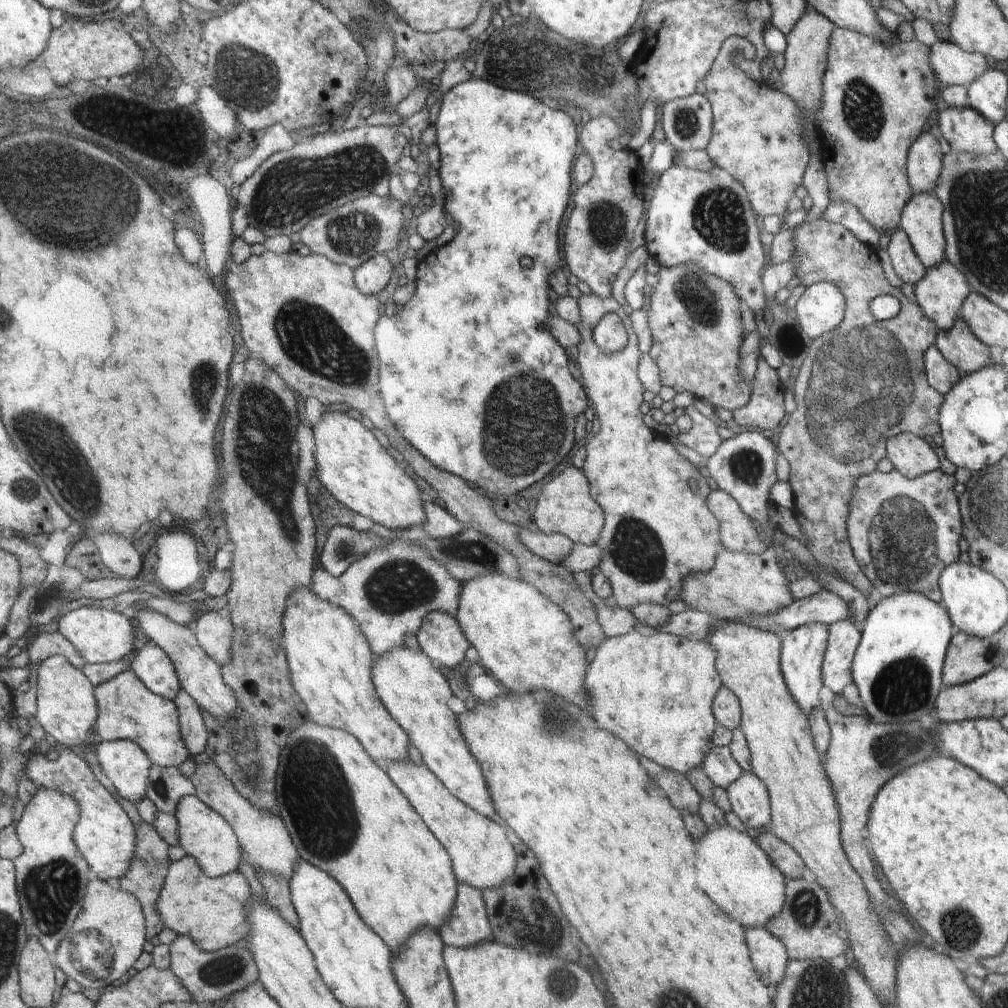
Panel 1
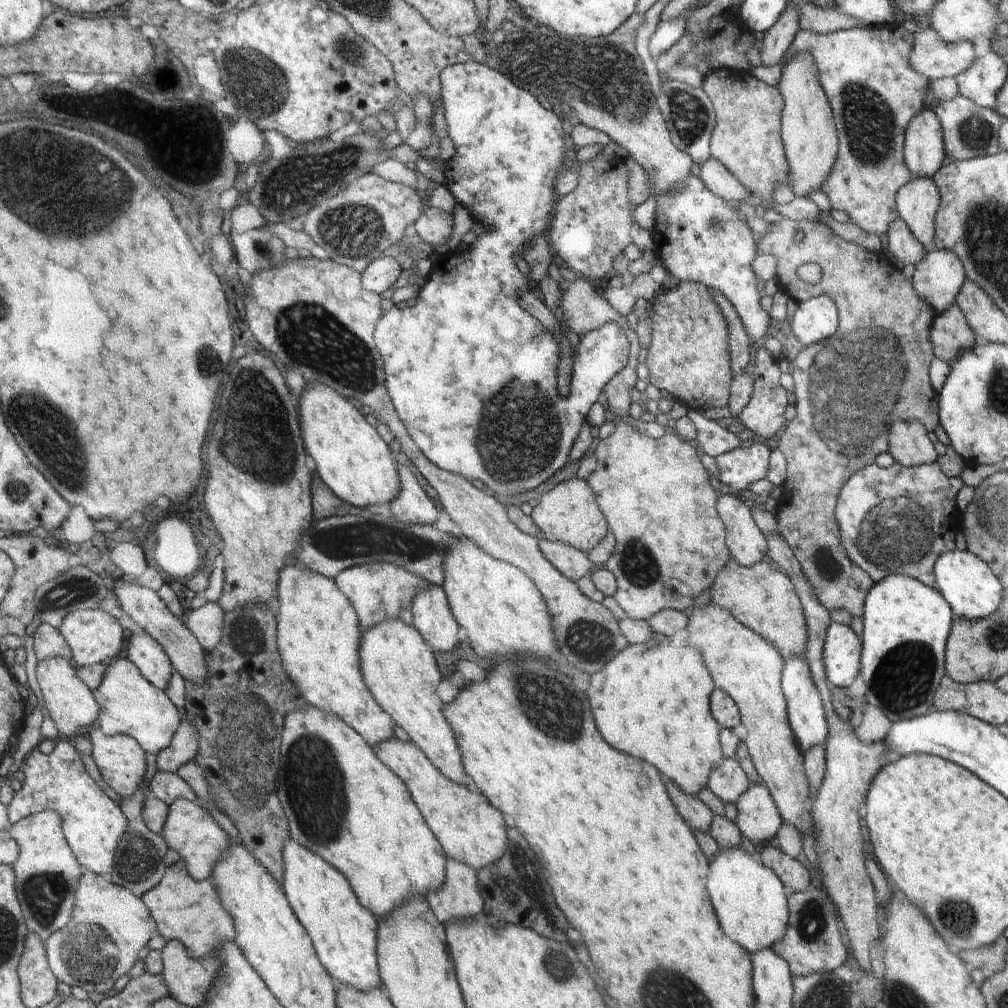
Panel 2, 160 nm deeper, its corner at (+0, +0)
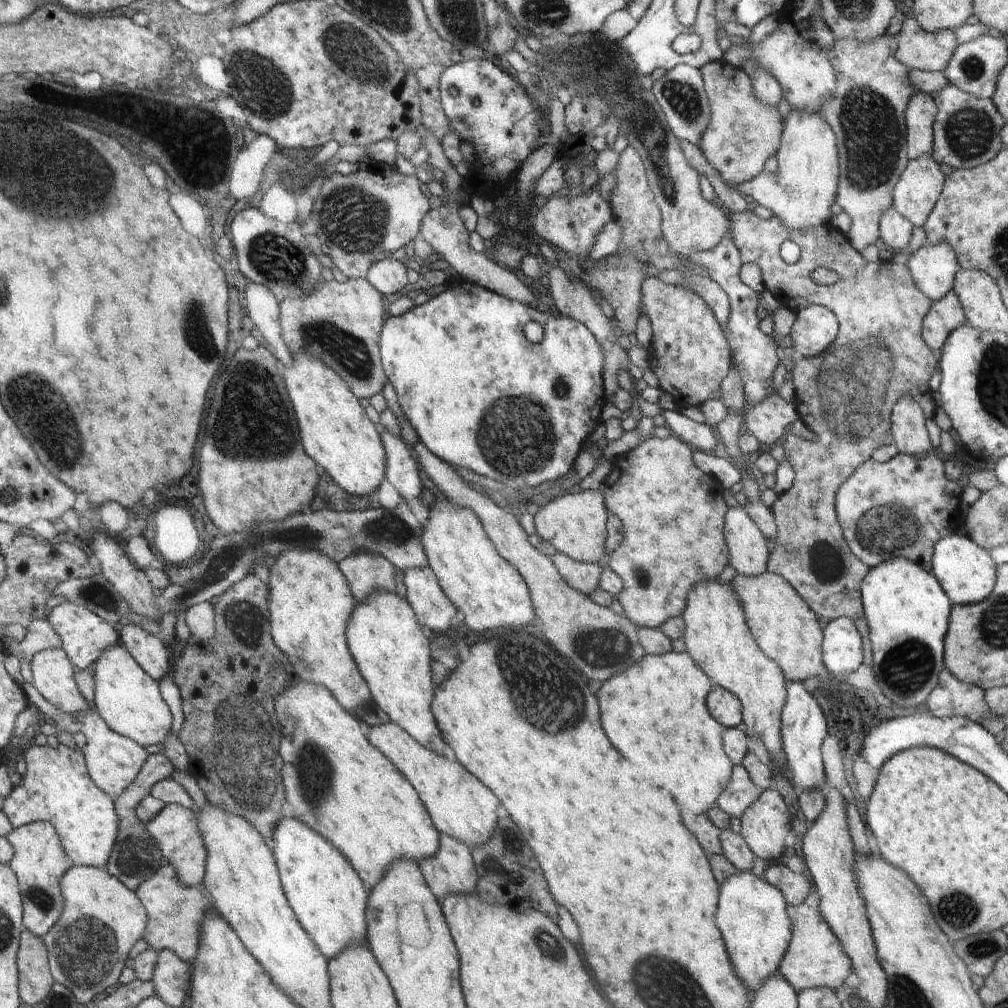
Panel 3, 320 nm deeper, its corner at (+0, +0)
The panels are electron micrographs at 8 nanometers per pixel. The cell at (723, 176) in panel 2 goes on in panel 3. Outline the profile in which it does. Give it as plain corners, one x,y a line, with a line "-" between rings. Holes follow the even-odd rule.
806,108
790,110
783,129
781,146
775,156
778,168
774,174
764,172
756,179
743,184
732,184
732,182
725,182
725,184
735,194
752,196
755,205
762,205
771,210
784,224
788,224
790,230
802,230
802,228
810,228
816,224
825,224
828,218
834,218
830,208
837,200
837,189
840,183
840,154
837,152
837,136
818,111
808,112

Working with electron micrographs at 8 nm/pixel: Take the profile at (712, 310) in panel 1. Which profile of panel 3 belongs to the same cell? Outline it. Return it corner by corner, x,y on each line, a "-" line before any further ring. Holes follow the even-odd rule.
649,278
641,285
641,313
647,314
653,338
648,347
648,366
676,405
701,408
708,400
721,400
722,384
732,367
732,350
716,314
702,297
687,287

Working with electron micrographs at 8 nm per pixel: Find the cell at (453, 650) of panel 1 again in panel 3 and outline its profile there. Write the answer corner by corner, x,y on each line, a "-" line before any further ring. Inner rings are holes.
410,568
404,572
406,598
417,621
428,631
442,636
450,630
450,620
456,614
454,604
446,597
432,568

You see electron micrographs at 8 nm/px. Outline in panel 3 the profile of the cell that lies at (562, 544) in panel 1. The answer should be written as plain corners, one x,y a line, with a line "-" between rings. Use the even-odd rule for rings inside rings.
556,552
552,561
561,578
571,588
589,596
594,588
599,587
598,580
601,580
601,573
604,570
597,563
579,562
562,552

